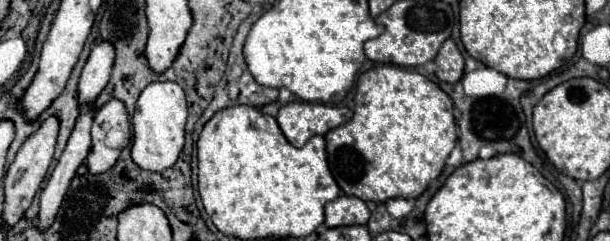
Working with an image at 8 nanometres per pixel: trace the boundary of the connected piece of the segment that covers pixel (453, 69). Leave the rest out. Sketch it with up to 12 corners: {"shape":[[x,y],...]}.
{"shape":[[453,39],[441,45],[435,63],[439,81],[463,77],[463,55]]}

